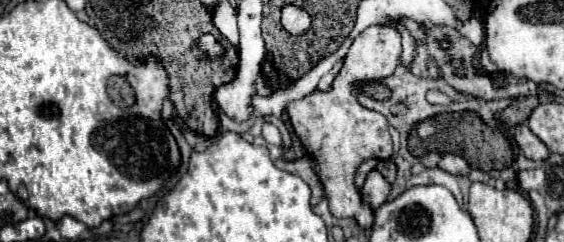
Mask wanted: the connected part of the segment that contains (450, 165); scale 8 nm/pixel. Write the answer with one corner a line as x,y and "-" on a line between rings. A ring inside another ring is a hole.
450,153
442,154
440,167
446,169
446,171
450,171
450,173
454,173
454,175
468,175
470,173
468,163
464,159
460,159
460,157
452,157

